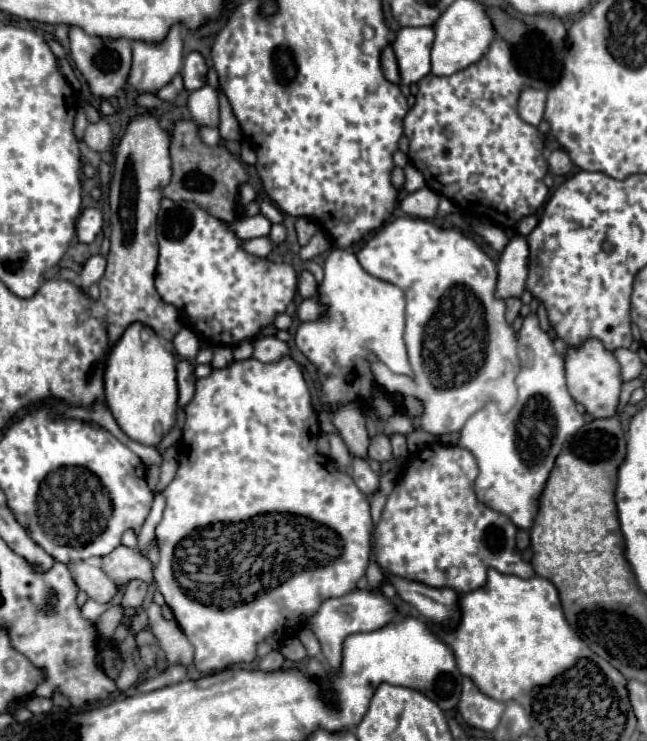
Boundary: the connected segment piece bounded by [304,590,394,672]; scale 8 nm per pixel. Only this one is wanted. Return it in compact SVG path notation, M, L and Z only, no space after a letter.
M354 590L346 596L340 598L330 598L326 600L318 612L314 612L312 616L308 616L306 628L314 632L314 636L320 640L322 644L322 654L324 660L328 662L330 670L338 670L340 668L340 658L342 658L342 642L346 636L354 634L354 632L370 632L370 630L378 630L382 626L386 626L394 616L394 606L380 594L380 592L372 592L372 590Z

